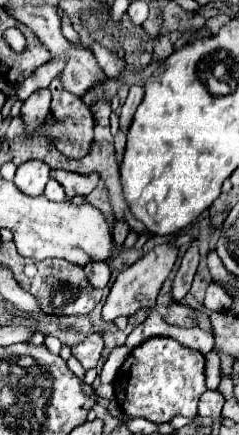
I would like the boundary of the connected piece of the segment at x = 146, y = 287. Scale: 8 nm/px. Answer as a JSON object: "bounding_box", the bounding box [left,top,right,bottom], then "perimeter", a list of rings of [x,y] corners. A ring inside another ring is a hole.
{"bounding_box":[103,244,179,322],"perimeter":[[[161,244],[161,246],[155,246],[153,250],[149,250],[141,260],[137,260],[133,266],[125,268],[115,284],[111,286],[111,292],[107,296],[107,302],[103,306],[103,320],[107,322],[113,322],[115,318],[119,316],[133,316],[137,310],[141,308],[151,308],[155,306],[155,298],[163,286],[163,282],[167,280],[175,260],[177,260],[177,252],[179,252],[179,246],[177,244]]]}

